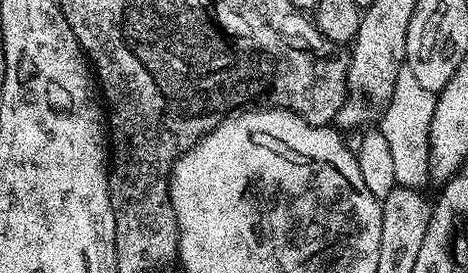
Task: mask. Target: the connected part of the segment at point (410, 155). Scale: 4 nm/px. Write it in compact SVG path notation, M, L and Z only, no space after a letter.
M402 68L394 80L394 96L390 96L378 122L378 129L390 143L390 153L394 159L394 176L401 186L424 188L424 185L429 185L430 122L434 120L435 107L436 95L422 88L422 80L418 80L415 69Z

